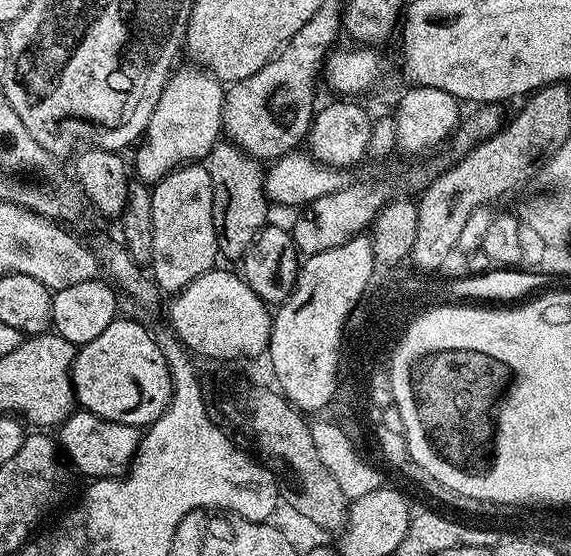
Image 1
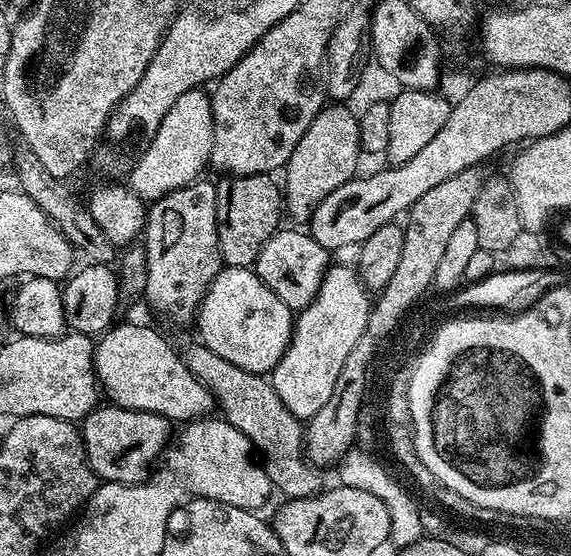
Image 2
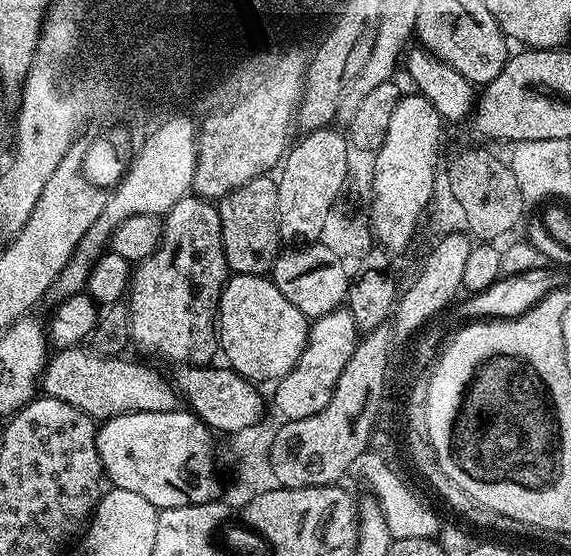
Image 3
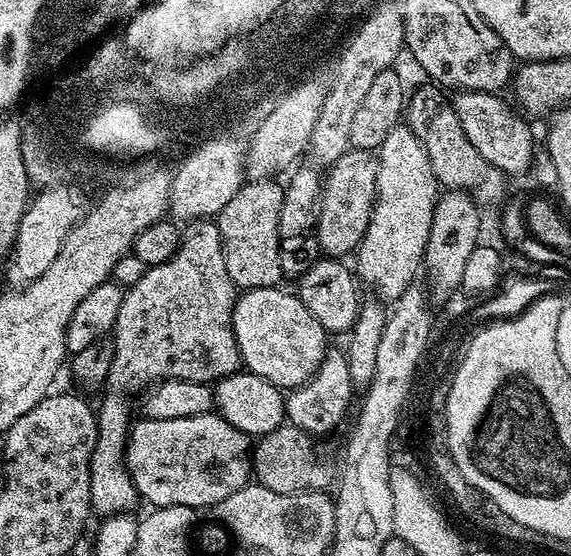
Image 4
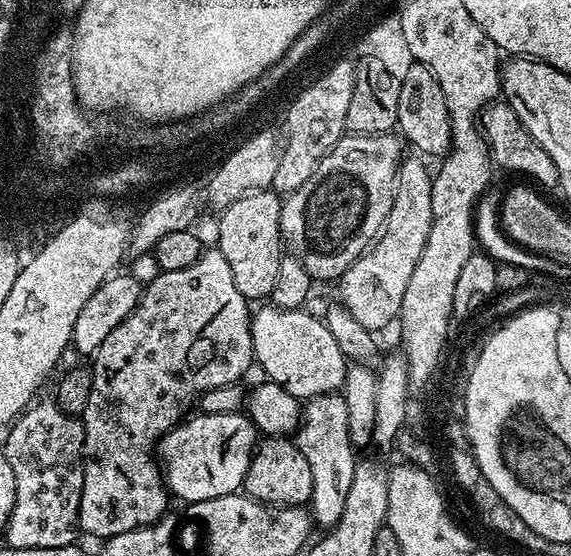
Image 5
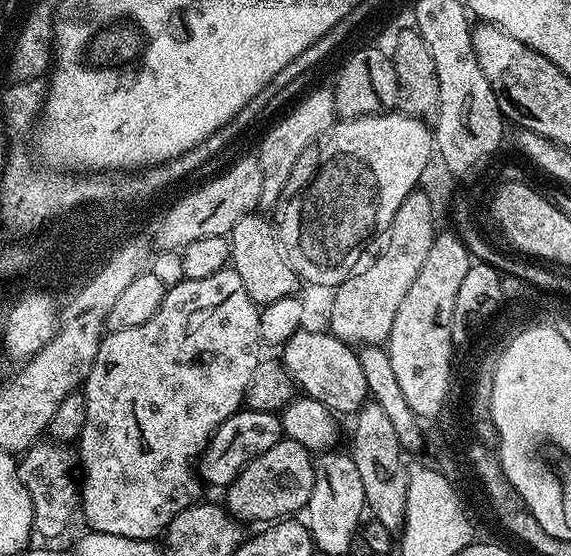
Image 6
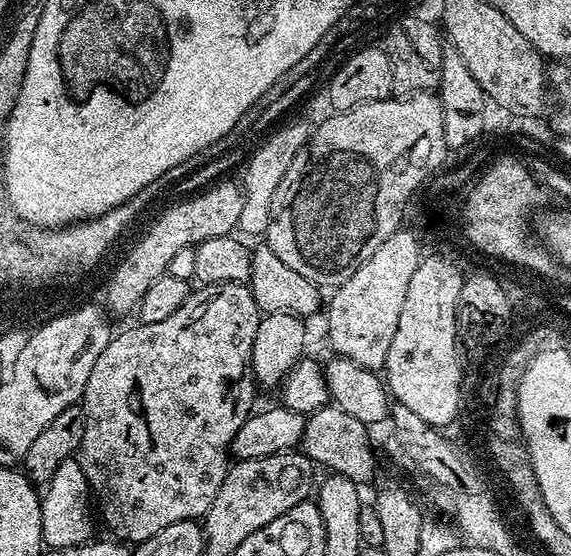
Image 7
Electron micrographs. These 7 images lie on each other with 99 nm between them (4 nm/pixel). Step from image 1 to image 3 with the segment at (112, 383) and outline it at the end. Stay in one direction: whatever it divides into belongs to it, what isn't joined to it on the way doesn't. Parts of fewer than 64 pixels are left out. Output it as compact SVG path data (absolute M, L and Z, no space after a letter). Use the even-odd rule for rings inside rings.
M189 364L175 369L174 383L183 403L185 400L190 411L216 434L233 434L260 422L265 413L264 400L256 389L259 387L245 376L239 376L233 368L216 367Z

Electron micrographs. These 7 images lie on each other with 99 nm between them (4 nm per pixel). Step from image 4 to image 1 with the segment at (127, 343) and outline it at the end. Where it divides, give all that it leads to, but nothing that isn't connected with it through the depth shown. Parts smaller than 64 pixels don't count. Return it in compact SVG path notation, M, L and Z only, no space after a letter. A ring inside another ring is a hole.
M203 163L182 164L151 185L154 242L150 276L161 293L179 294L194 278L217 267L220 247L214 230L212 179Z

